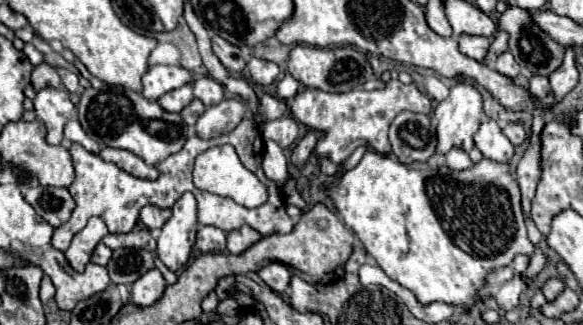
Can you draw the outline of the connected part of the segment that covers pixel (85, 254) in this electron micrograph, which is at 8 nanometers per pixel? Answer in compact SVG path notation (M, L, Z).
M91 217L87 227L83 231L79 231L79 235L73 237L69 249L65 251L67 261L71 263L71 267L75 267L75 271L83 271L85 265L91 261L91 253L97 247L97 243L109 235L107 225L99 219L99 217Z

